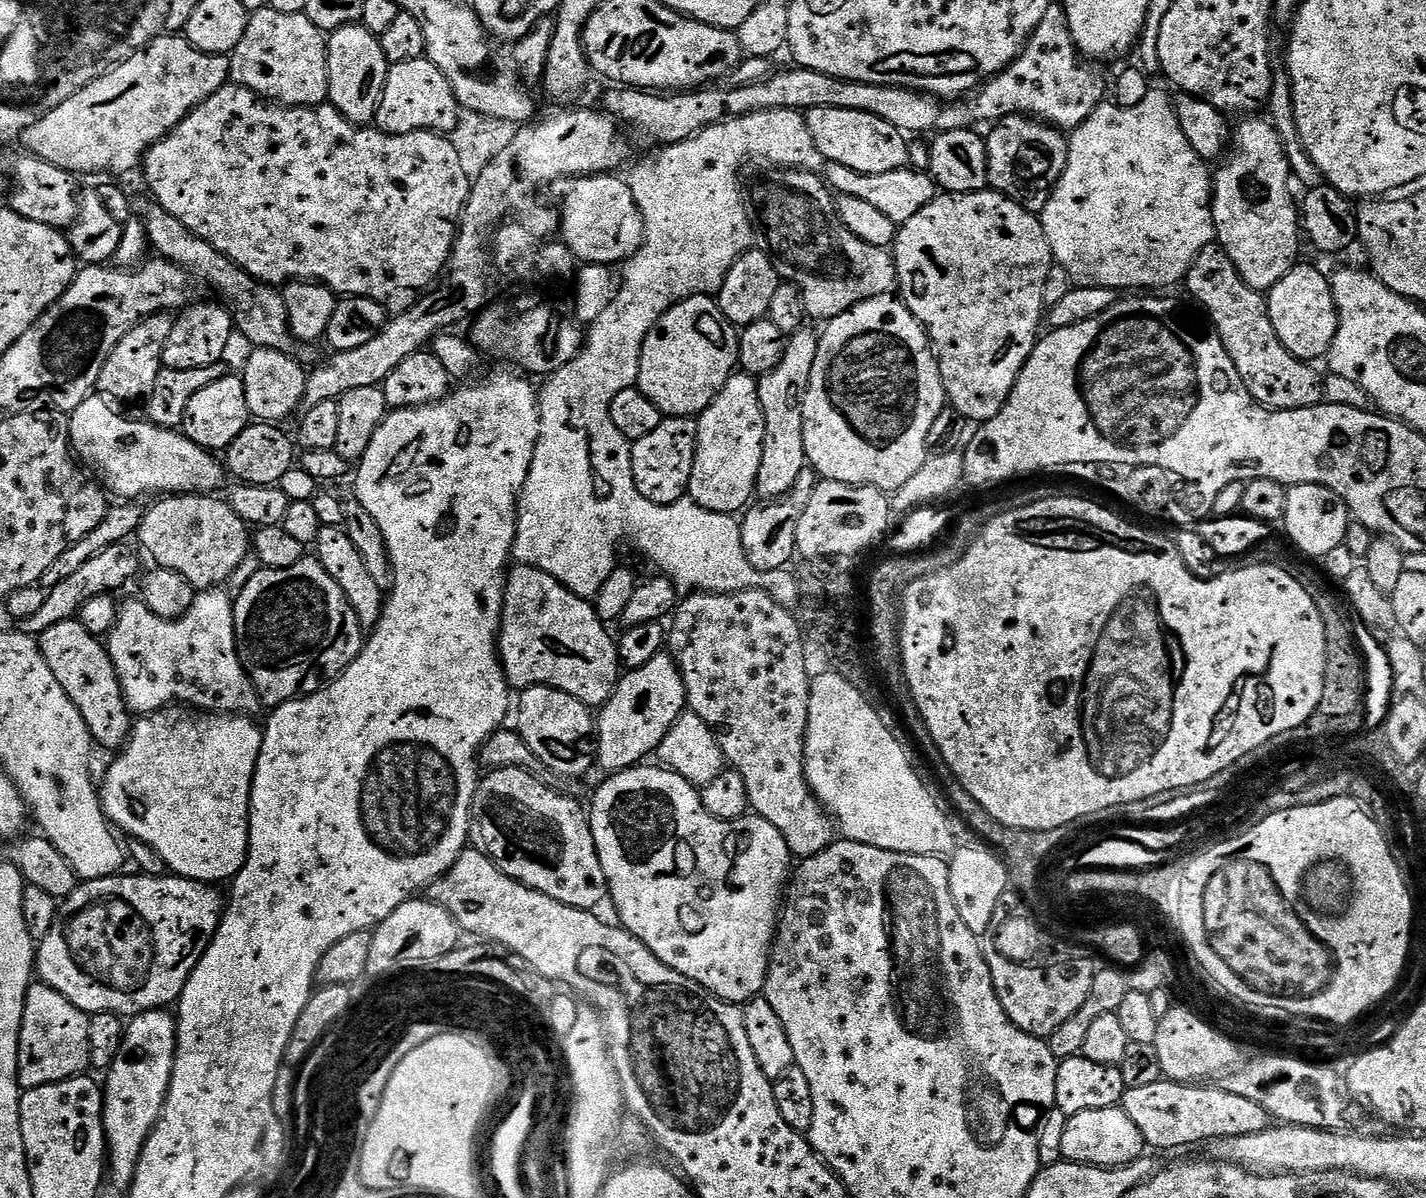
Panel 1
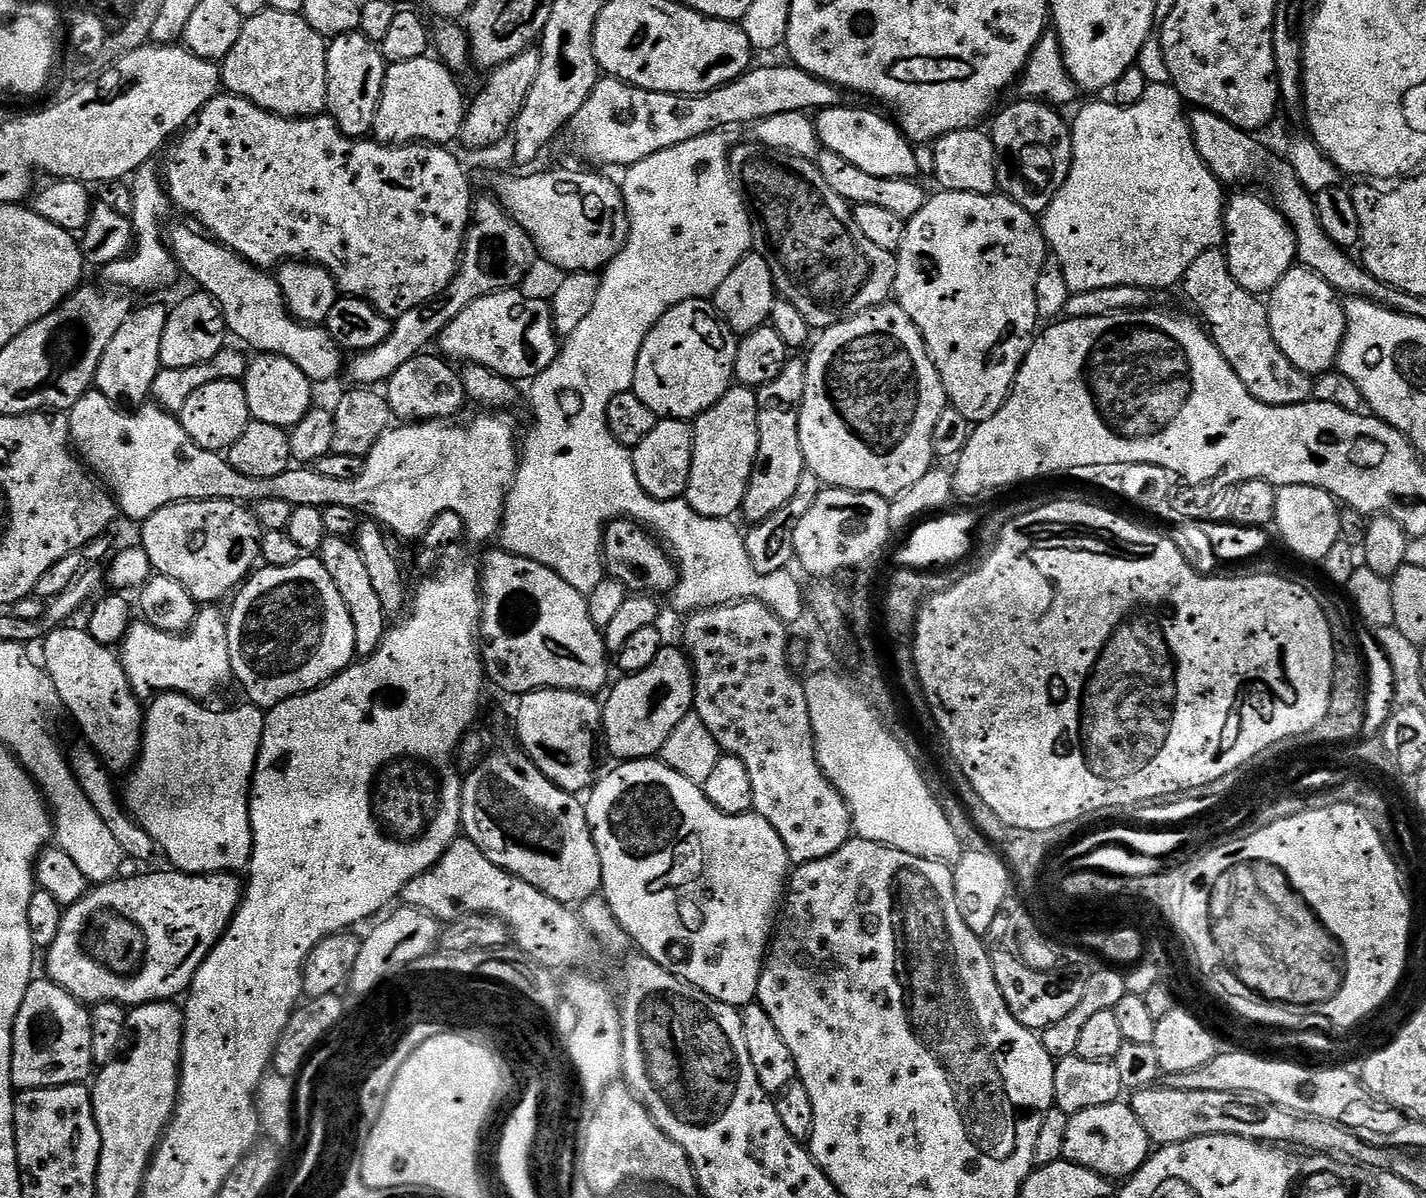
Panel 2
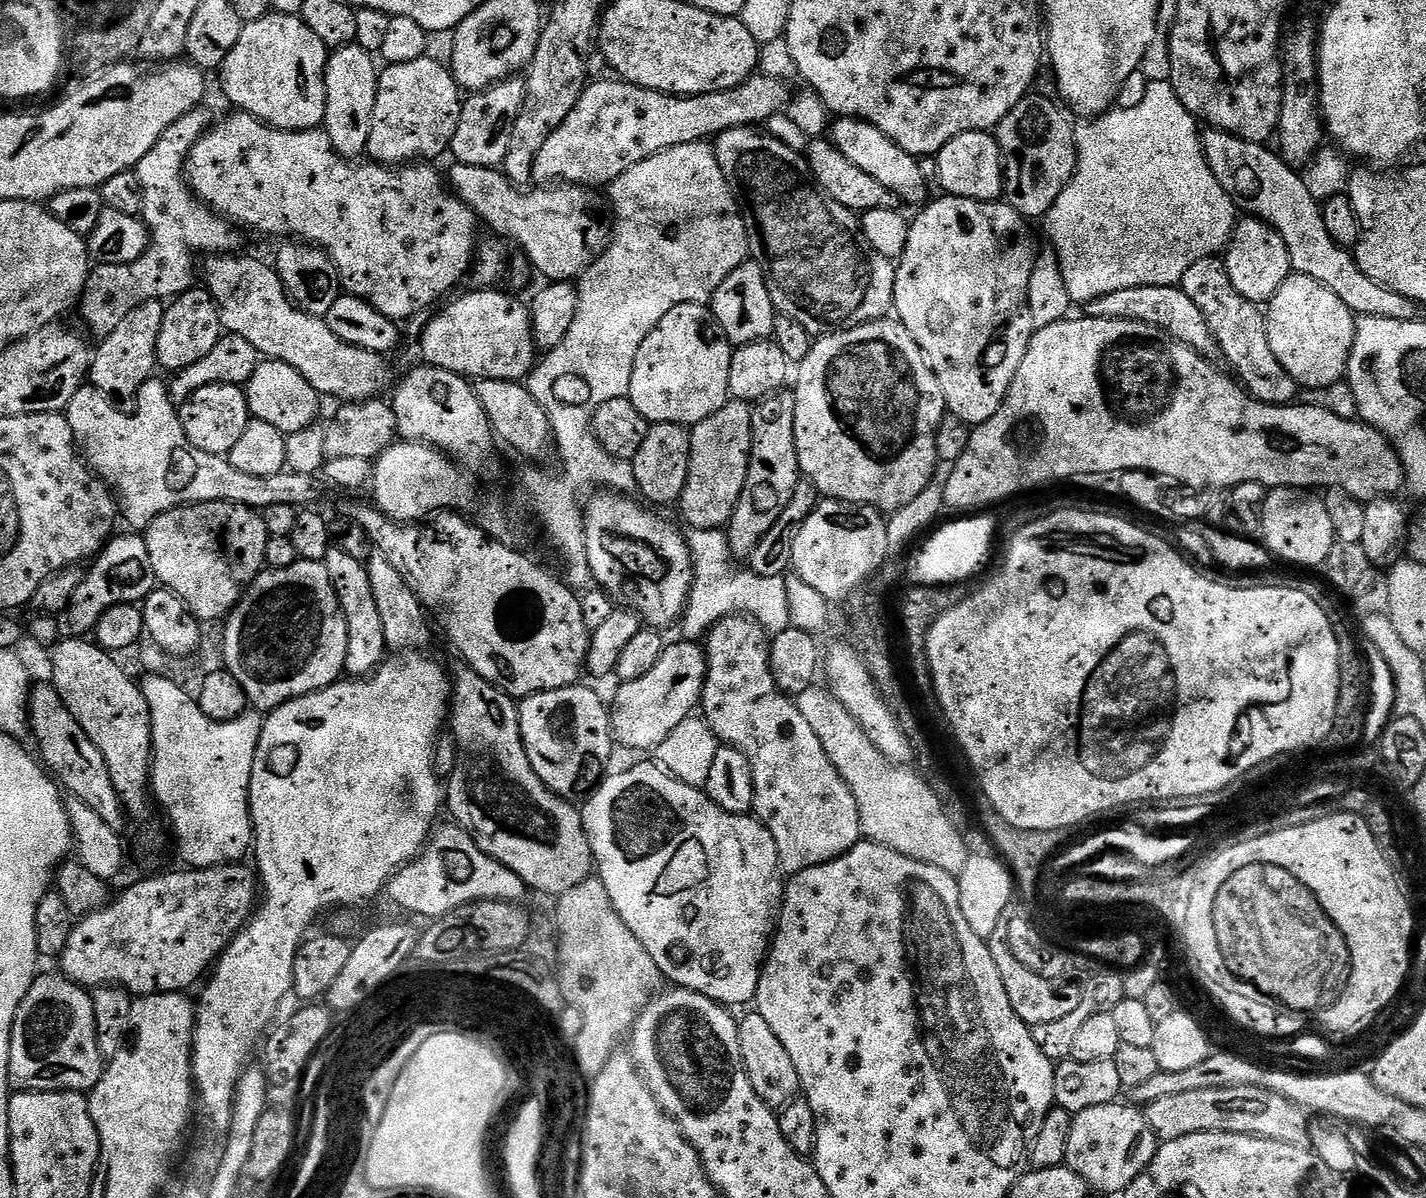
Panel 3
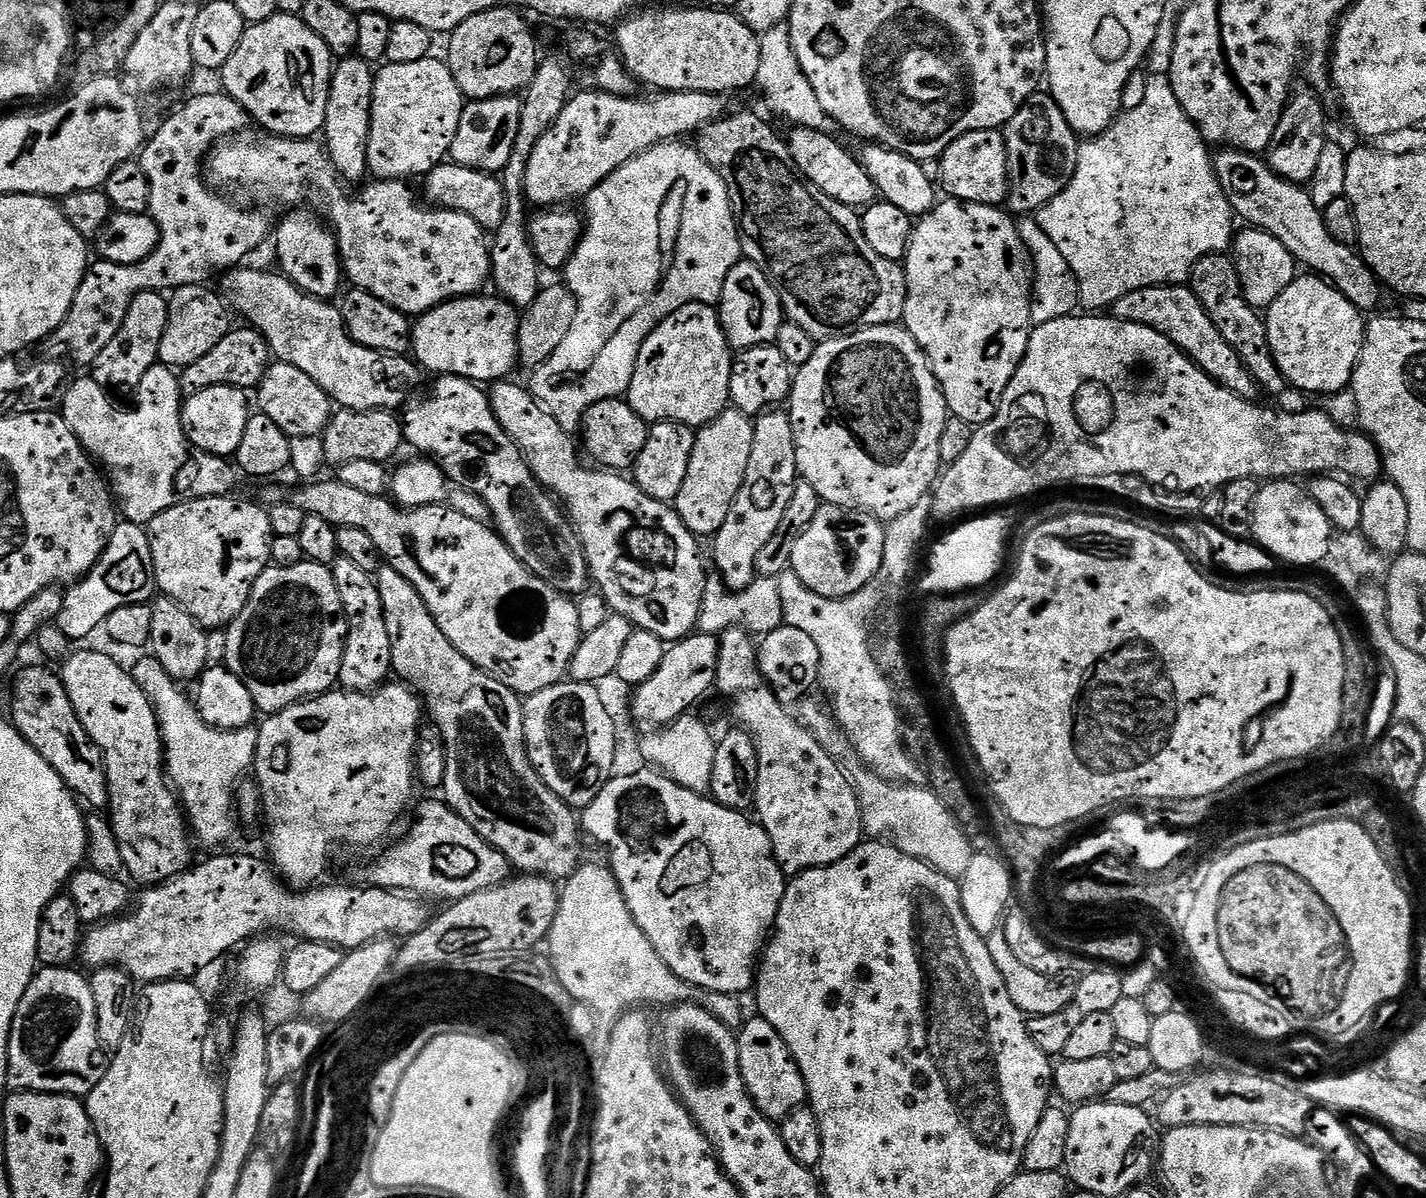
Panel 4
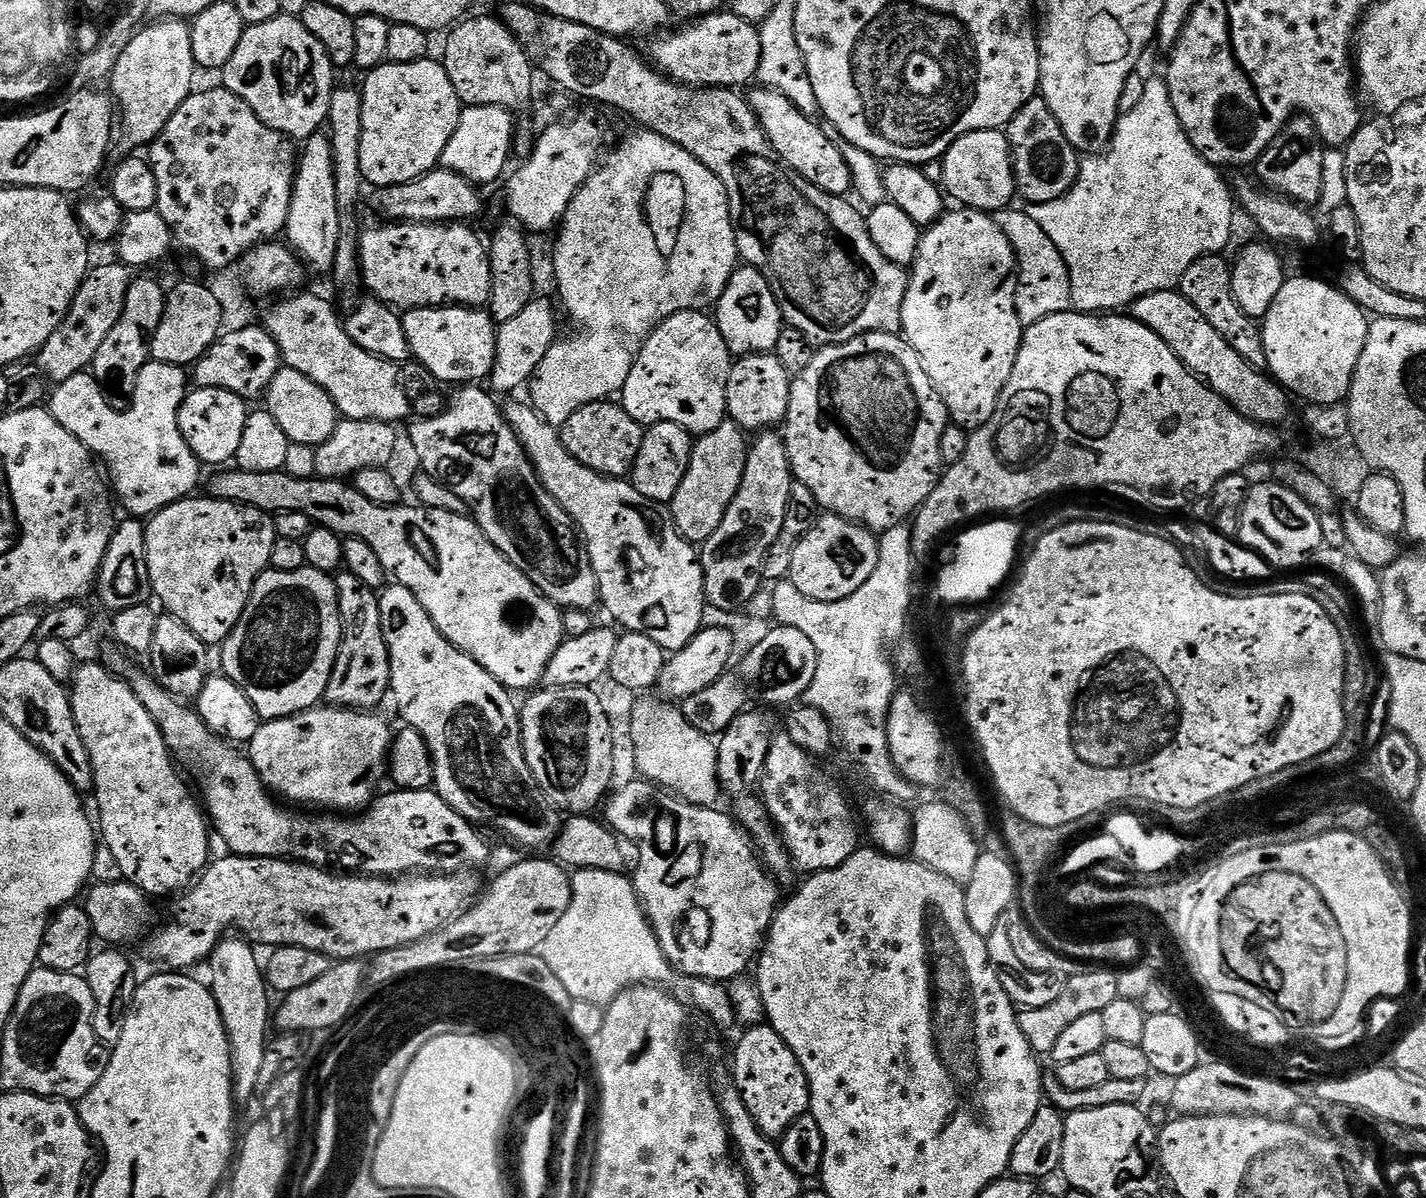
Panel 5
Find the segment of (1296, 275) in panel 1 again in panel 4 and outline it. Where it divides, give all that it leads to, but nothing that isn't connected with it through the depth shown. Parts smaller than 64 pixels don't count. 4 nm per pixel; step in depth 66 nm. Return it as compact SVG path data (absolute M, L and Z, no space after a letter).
M1300 274L1266 309L1268 341L1285 381L1300 392L1332 396L1349 387L1364 345L1365 317L1344 295L1315 274Z

